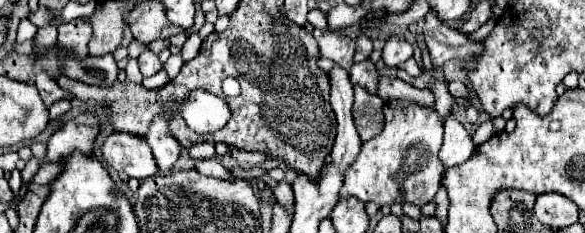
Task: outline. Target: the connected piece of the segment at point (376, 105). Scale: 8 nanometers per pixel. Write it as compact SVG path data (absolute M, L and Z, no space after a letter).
M354 88L354 124L360 136L378 136L384 128L384 100L368 94L364 88Z

